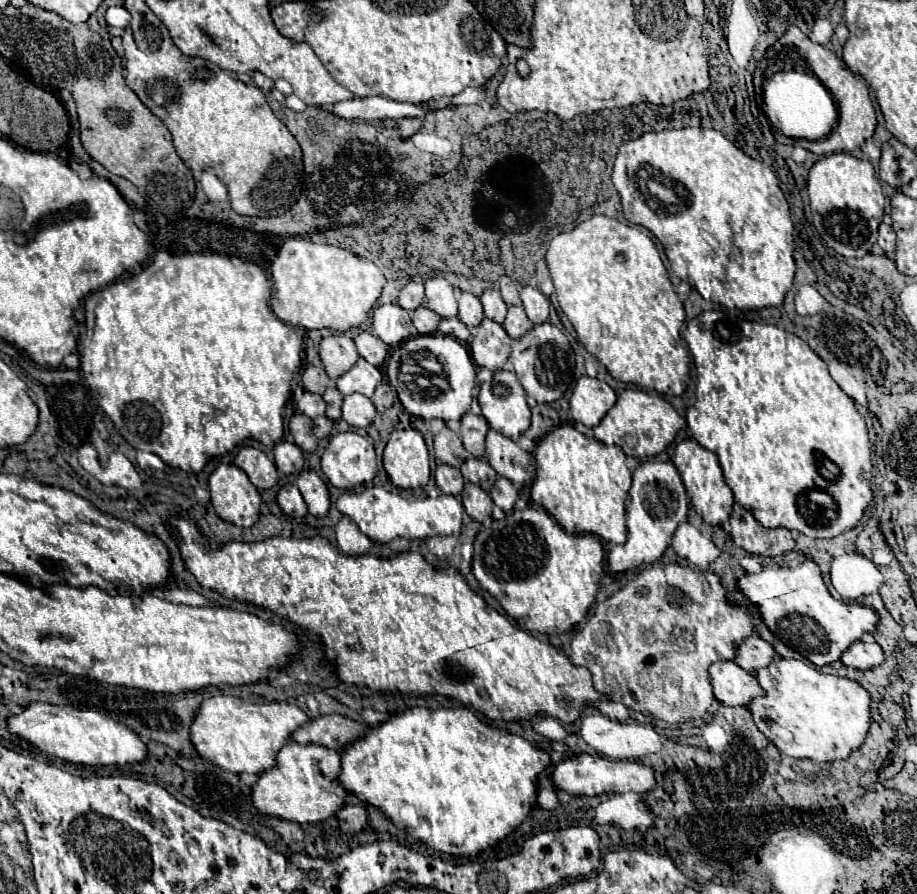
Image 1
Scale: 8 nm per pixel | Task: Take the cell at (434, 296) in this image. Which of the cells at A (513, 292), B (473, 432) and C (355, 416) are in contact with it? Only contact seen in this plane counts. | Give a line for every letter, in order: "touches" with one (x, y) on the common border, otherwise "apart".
A: apart
B: apart
C: apart

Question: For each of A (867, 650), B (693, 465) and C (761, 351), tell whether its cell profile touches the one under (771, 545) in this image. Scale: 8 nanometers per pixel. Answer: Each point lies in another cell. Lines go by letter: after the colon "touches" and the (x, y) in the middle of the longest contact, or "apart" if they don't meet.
A: apart
B: touches (731, 513)
C: touches (759, 520)

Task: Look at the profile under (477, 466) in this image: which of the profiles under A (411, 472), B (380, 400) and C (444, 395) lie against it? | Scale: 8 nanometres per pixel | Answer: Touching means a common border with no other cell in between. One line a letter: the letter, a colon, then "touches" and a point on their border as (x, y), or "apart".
A: apart
B: apart
C: apart

